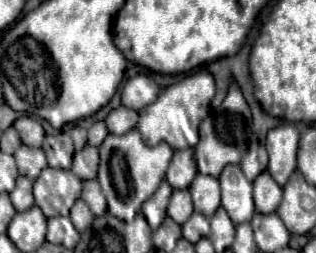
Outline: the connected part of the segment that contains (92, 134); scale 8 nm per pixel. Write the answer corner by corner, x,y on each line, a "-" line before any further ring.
95,121
95,123
89,127
89,145
99,147
107,135
109,135
109,131
107,131
105,123
103,123
103,121

